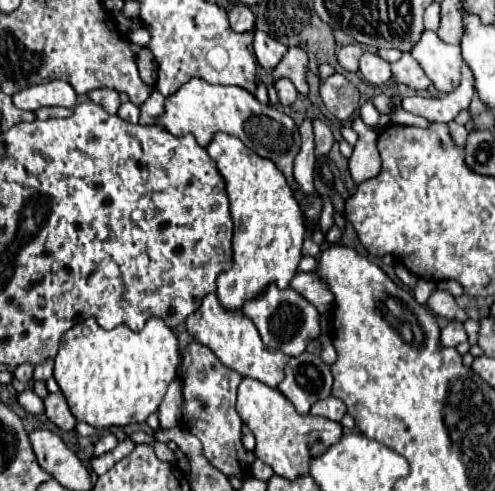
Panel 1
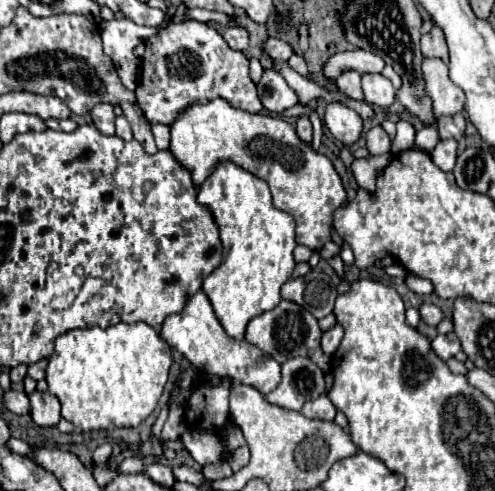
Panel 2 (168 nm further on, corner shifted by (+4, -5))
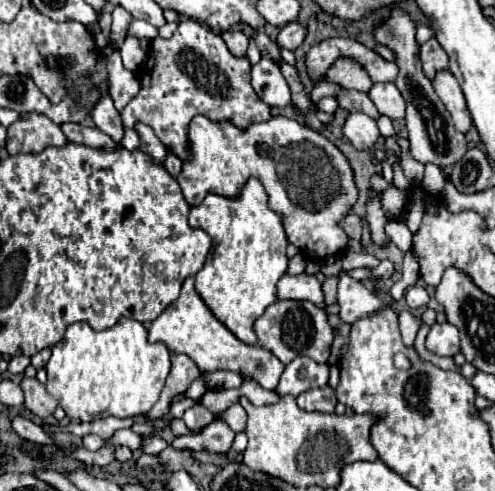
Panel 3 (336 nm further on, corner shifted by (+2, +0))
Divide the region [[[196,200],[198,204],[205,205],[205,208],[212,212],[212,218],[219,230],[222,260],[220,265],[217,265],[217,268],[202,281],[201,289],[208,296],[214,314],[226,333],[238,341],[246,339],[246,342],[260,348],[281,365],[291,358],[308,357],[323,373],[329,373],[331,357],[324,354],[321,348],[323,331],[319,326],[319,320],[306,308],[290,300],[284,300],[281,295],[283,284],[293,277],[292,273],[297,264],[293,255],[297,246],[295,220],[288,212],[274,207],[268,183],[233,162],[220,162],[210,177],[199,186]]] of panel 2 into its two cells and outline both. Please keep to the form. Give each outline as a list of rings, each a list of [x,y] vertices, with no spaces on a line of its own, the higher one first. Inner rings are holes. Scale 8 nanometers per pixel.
[[[233,162],[218,164],[199,186],[196,200],[212,212],[222,248],[220,265],[205,277],[201,289],[226,333],[240,341],[245,339],[247,325],[253,318],[283,300],[282,286],[293,277],[297,264],[293,255],[297,246],[295,220],[288,212],[274,207],[267,182]]]
[[[283,299],[275,308],[250,321],[246,328],[245,339],[268,356],[272,356],[272,359],[281,365],[291,358],[308,357],[327,374],[331,371],[331,357],[324,354],[321,348],[322,334],[319,320],[314,318],[311,312],[295,302]]]

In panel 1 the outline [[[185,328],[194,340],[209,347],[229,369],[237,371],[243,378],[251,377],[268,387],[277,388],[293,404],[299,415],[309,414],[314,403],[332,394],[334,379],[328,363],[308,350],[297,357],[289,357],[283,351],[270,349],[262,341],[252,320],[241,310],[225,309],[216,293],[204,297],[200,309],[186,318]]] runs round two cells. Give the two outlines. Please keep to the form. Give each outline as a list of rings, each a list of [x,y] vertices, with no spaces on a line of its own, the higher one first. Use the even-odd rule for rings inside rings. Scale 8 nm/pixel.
[[[216,293],[204,297],[200,309],[186,318],[185,328],[194,340],[209,347],[221,363],[237,371],[243,378],[251,377],[273,388],[278,388],[279,383],[283,381],[289,355],[267,347],[252,320],[248,319],[241,310],[225,309]]]
[[[304,350],[297,357],[290,357],[286,364],[284,379],[279,383],[277,389],[293,404],[299,415],[306,415],[309,414],[314,403],[331,396],[333,382],[331,366],[325,363],[318,355]]]

